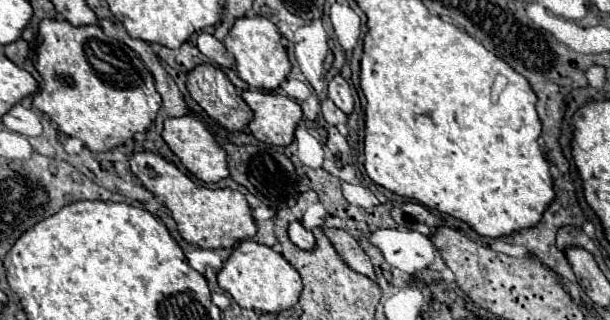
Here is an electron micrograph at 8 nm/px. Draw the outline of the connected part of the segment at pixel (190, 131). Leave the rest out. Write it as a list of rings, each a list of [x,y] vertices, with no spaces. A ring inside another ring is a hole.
[[[179,116],[179,118],[167,118],[161,132],[167,146],[173,150],[173,154],[183,162],[183,166],[201,182],[217,182],[221,178],[229,176],[227,170],[227,156],[211,136],[211,132],[193,116]]]

